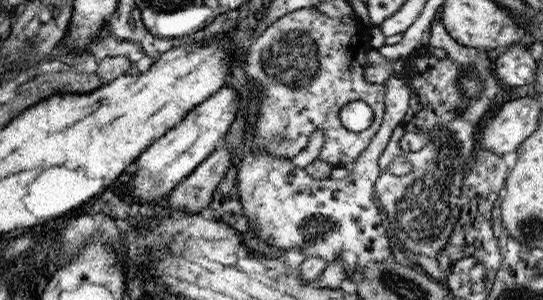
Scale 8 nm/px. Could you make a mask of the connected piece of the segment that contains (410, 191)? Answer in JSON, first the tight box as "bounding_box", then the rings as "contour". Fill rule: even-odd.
{"bounding_box":[374,19,502,265],"contour":[[[440,19],[430,23],[430,39],[427,44],[415,49],[412,56],[416,63],[410,65],[406,62],[404,69],[398,74],[407,76],[407,85],[410,90],[410,105],[408,113],[404,116],[401,124],[393,131],[389,142],[386,144],[382,155],[378,160],[381,169],[378,179],[374,182],[375,194],[378,205],[384,213],[386,224],[392,235],[392,259],[399,264],[407,265],[414,261],[416,255],[436,258],[448,243],[449,235],[458,221],[460,215],[460,200],[464,176],[468,159],[474,155],[474,148],[478,144],[477,132],[484,113],[494,103],[494,98],[502,91],[502,83],[494,77],[493,54],[478,47],[468,47],[458,43],[448,33]],[[439,47],[448,53],[446,59],[433,58],[433,49]],[[463,69],[474,69],[474,73],[481,78],[484,84],[483,93],[479,97],[465,97],[459,89],[459,75]],[[463,106],[460,114],[455,114],[457,107]],[[410,131],[425,131],[429,135],[429,143],[419,148],[407,148],[401,141],[402,135]]]}

